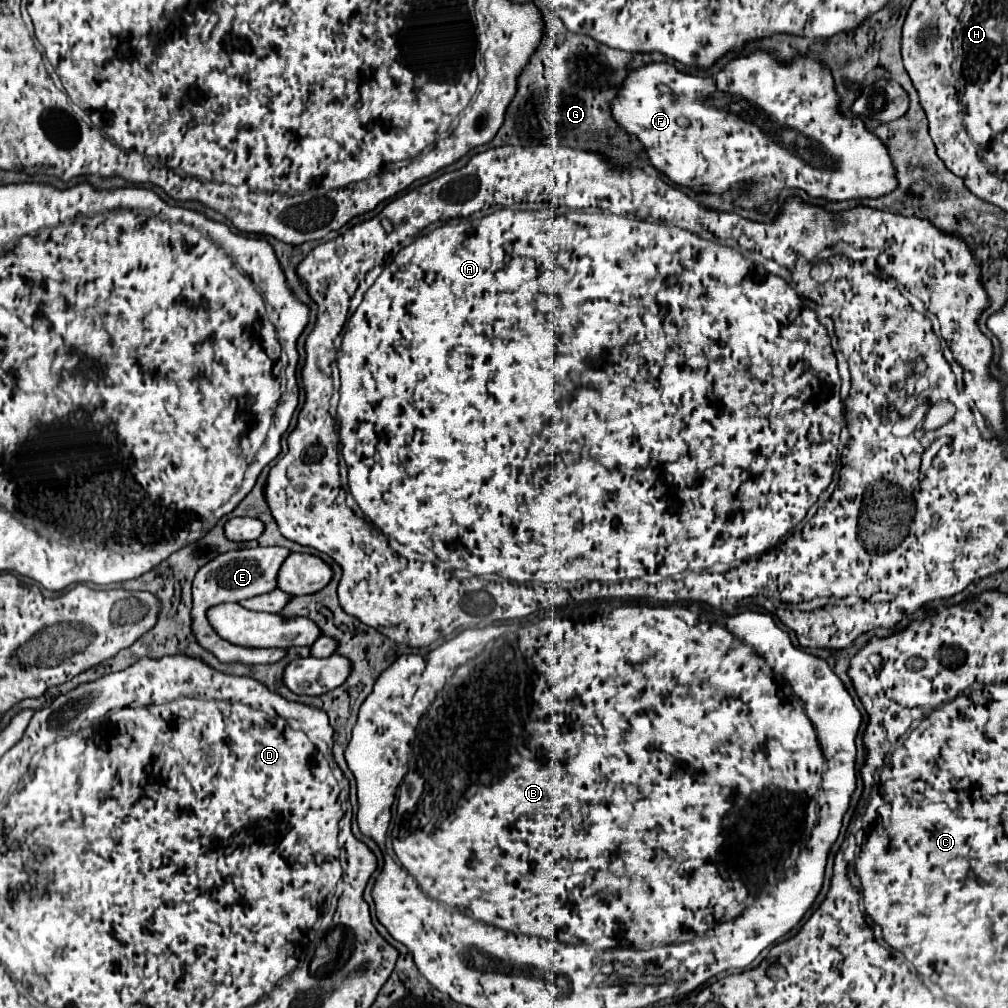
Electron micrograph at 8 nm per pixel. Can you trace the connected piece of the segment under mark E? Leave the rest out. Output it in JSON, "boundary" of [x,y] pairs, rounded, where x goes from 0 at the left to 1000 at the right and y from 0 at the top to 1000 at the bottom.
{"boundary":[[[239,544],[239,546],[229,546],[223,548],[219,552],[215,552],[213,556],[209,556],[207,560],[203,560],[193,575],[191,575],[191,625],[195,627],[195,637],[211,647],[219,657],[241,657],[241,659],[271,659],[277,657],[279,653],[283,653],[285,645],[281,643],[245,643],[245,641],[235,641],[229,639],[227,635],[219,633],[213,623],[207,619],[205,613],[205,605],[215,601],[215,599],[225,599],[225,597],[239,597],[245,593],[253,593],[259,589],[269,587],[271,583],[275,583],[275,569],[283,558],[283,552],[287,552],[289,548],[285,544]]]}

